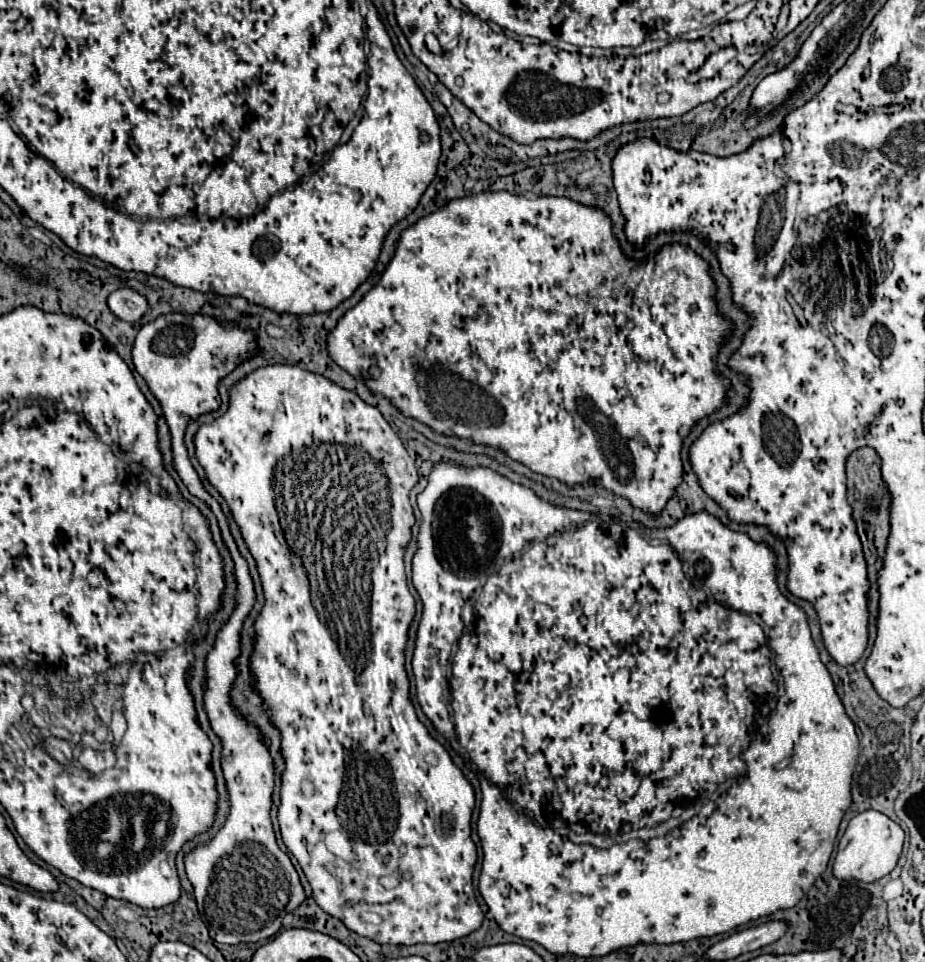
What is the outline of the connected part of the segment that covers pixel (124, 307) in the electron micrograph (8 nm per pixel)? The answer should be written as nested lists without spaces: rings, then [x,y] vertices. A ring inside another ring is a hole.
[[[130,288],[114,290],[108,296],[107,304],[114,316],[118,316],[120,320],[126,320],[126,322],[140,320],[144,316],[144,312],[148,310],[144,296],[140,296],[138,292],[134,292]]]

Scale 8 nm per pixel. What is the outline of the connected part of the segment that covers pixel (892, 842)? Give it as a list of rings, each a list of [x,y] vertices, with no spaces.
[[[866,810],[850,820],[844,836],[840,838],[836,860],[832,864],[832,874],[838,880],[876,882],[894,870],[898,856],[902,852],[902,844],[904,844],[904,830],[896,822],[892,822],[888,816],[876,810]]]

